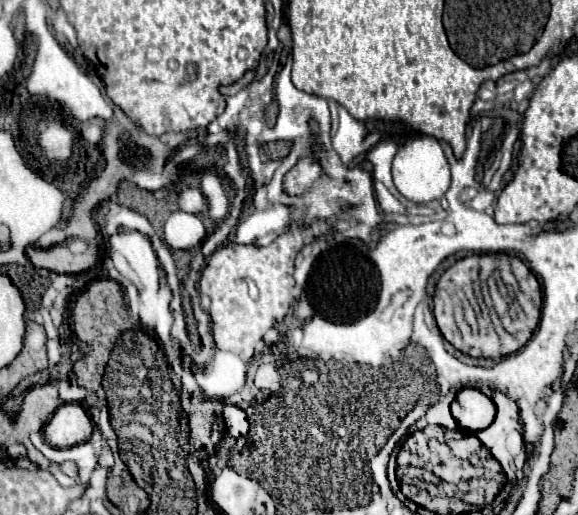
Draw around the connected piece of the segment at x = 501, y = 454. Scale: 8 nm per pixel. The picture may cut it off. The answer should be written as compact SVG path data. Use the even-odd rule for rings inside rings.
M483 388L482 392L495 401L497 415L487 429L477 431L477 437L489 449L489 453L501 463L507 477L505 489L511 489L517 481L515 471L523 467L527 457L525 439L523 439L523 423L519 421L519 407L513 399L509 399L501 391L495 391L493 397L490 388Z

